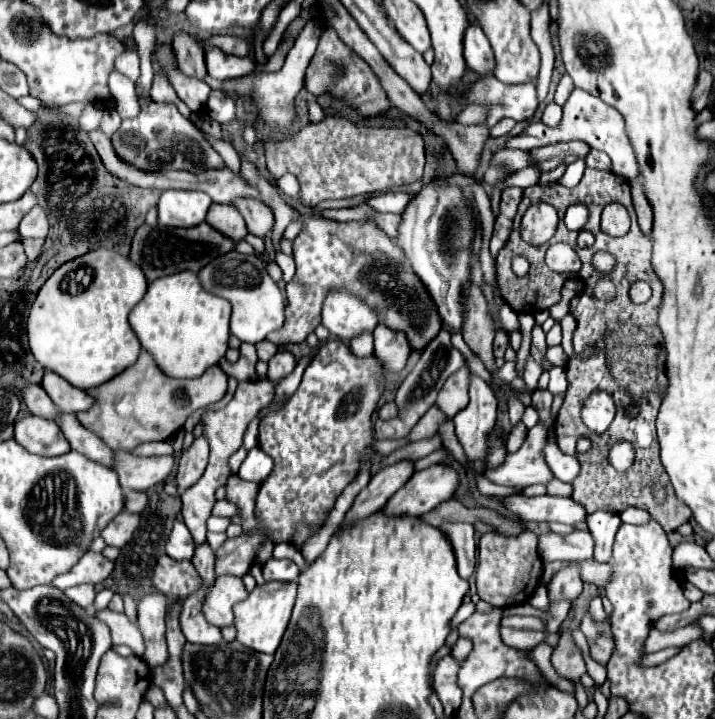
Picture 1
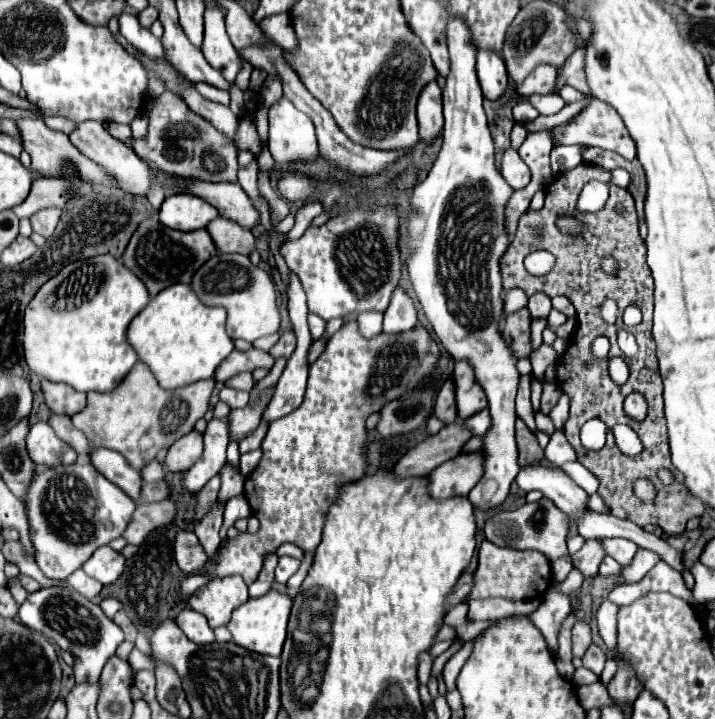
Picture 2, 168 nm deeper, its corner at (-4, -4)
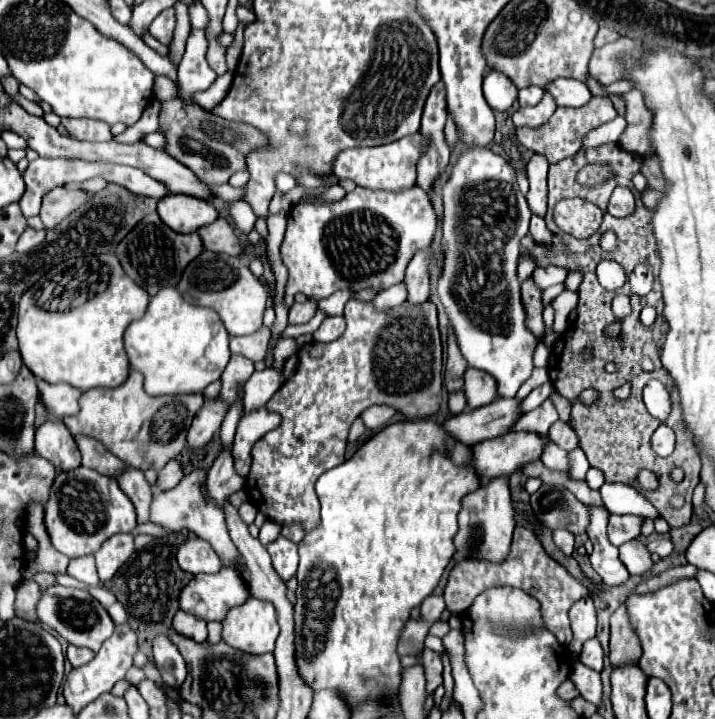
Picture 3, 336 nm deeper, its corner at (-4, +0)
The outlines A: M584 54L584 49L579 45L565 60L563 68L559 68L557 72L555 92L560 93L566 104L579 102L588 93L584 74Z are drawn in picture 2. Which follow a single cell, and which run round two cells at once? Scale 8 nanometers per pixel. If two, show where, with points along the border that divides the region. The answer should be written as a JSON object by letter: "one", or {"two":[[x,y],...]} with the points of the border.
{"A":{"two":[[560,92],[566,84],[569,84],[584,95]]}}

